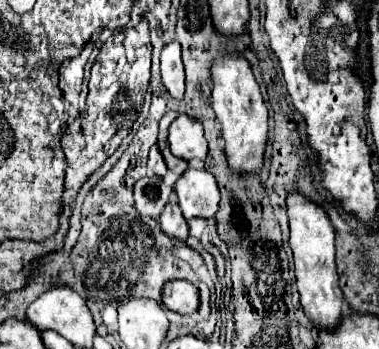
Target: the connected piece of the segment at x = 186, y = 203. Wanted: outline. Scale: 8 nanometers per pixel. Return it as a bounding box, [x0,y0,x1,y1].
[174,169,220,219]

